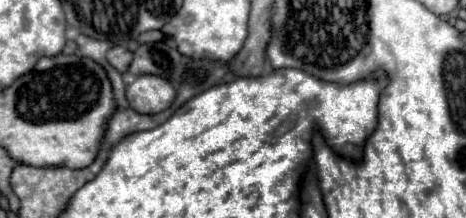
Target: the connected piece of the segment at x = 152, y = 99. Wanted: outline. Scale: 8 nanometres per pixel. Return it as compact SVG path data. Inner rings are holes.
M143 74L127 86L127 100L139 114L157 114L171 106L175 100L175 88L167 78Z

